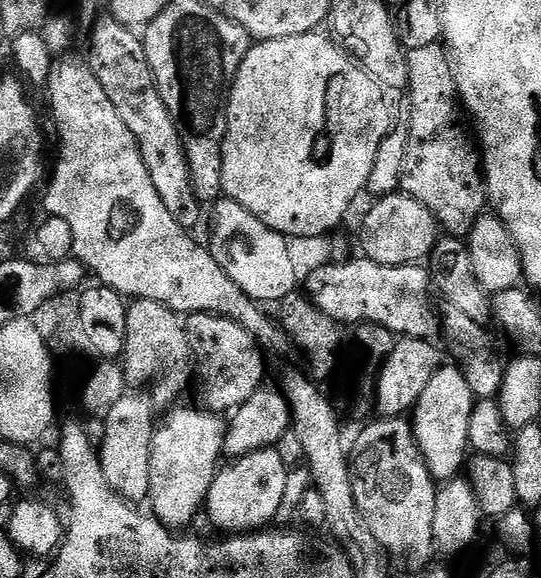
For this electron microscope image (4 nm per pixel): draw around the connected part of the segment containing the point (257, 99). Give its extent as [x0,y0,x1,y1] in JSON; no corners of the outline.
[222,32,390,238]

